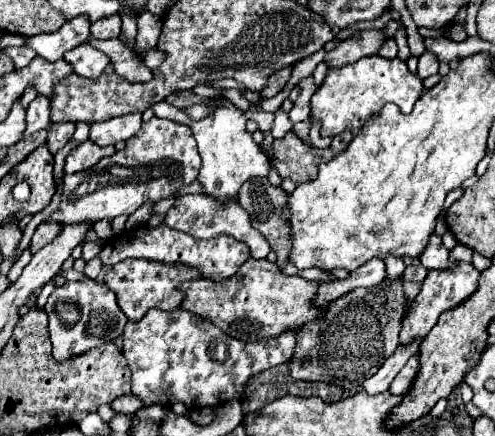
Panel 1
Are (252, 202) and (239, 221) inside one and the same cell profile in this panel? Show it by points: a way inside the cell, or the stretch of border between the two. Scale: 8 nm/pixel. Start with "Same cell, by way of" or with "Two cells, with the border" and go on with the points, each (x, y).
Two cells, with the border (239, 203), (247, 211), (253, 228), (261, 232), (261, 234), (267, 239), (267, 242), (269, 242), (270, 244), (271, 250)

